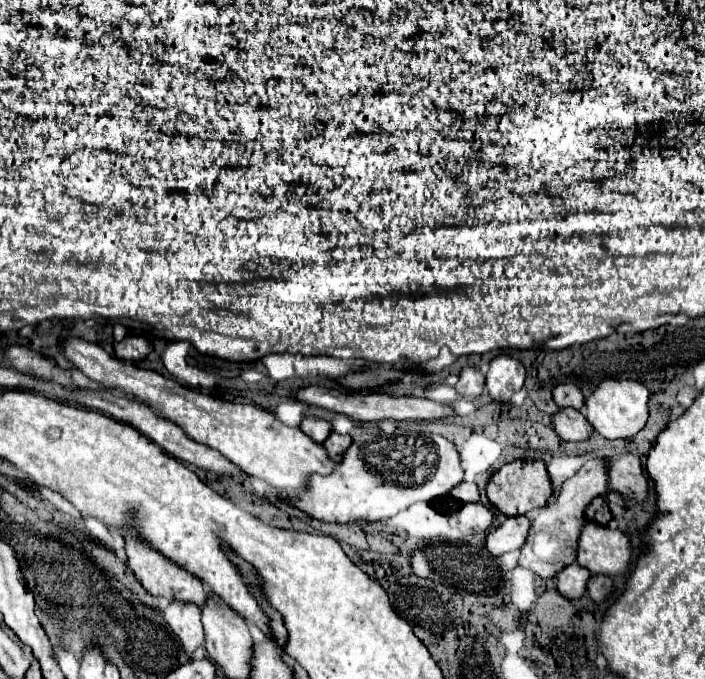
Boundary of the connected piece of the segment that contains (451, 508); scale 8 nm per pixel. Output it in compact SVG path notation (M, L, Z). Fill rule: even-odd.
M451 496L441 497L435 500L432 506L435 507L435 505L436 507L438 505L437 510L439 513L442 513L442 514L453 513L458 509L460 509L461 507L461 503Z

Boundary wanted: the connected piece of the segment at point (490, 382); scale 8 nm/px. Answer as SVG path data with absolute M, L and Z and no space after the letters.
M499 355L489 363L487 373L487 391L495 401L507 403L513 393L517 393L525 383L525 367L521 361Z

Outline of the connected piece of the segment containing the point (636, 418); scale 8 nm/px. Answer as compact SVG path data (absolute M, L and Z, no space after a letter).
M605 379L591 397L585 399L585 417L605 439L629 439L639 433L649 419L649 389L637 381Z

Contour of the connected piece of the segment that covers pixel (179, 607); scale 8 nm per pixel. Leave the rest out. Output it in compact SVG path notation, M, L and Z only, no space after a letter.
M171 601L165 609L165 621L171 625L173 633L183 643L183 649L189 657L197 647L203 647L203 627L201 627L201 609L195 603Z

